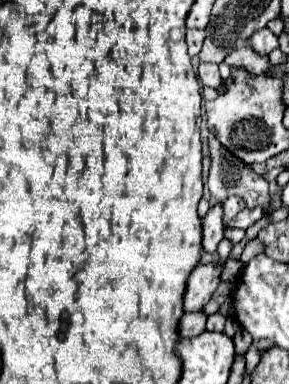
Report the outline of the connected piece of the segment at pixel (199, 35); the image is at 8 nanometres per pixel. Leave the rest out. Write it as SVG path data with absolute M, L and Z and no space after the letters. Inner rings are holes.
M186 30L186 44L188 44L188 54L194 58L200 48L202 48L202 42L206 38L206 32L204 30Z

